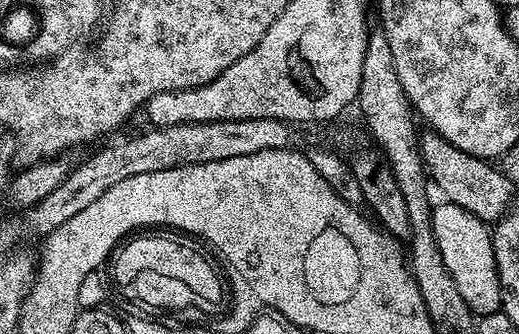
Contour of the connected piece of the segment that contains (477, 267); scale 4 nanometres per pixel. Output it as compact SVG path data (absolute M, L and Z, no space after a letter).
M448 201L432 208L435 241L443 253L443 262L455 281L460 292L474 316L490 315L501 310L501 282L499 269L495 265L495 249L490 224L483 222L475 213L459 209L459 205Z

